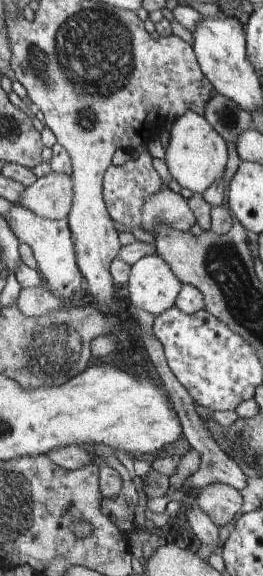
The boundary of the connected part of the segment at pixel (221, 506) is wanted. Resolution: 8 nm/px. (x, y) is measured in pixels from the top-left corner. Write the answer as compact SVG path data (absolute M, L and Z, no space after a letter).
M212 483L198 490L196 503L218 527L226 527L242 509L240 491L224 483Z

